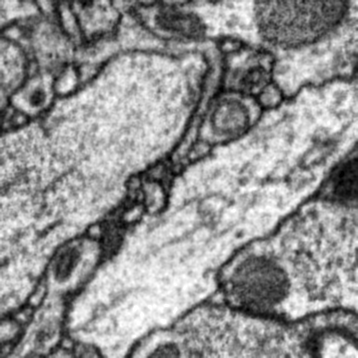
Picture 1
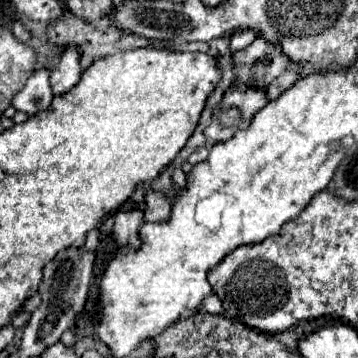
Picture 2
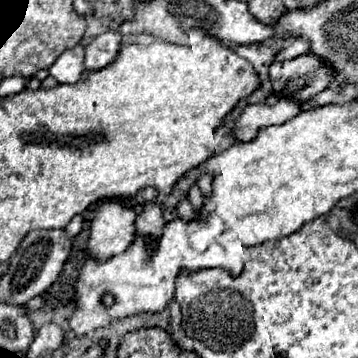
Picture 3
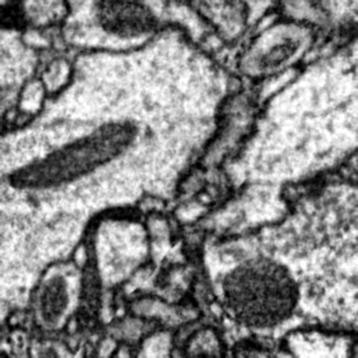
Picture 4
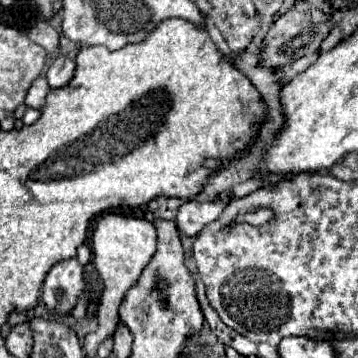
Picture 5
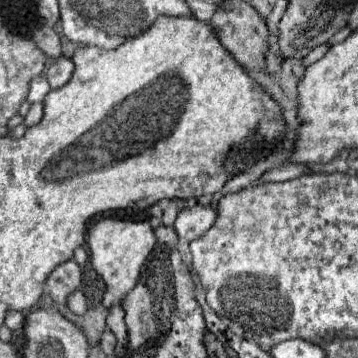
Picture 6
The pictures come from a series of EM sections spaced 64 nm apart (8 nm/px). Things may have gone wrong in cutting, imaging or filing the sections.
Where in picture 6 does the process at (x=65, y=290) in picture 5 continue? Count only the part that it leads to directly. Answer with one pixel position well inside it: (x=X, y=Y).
(x=66, y=279)

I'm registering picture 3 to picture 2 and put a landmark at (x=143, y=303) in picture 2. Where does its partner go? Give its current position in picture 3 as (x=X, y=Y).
(x=110, y=297)

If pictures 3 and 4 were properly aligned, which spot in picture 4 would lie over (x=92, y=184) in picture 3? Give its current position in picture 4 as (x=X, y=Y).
(x=88, y=205)

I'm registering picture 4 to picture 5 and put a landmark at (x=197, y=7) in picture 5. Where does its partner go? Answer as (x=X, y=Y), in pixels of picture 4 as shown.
(x=192, y=11)

